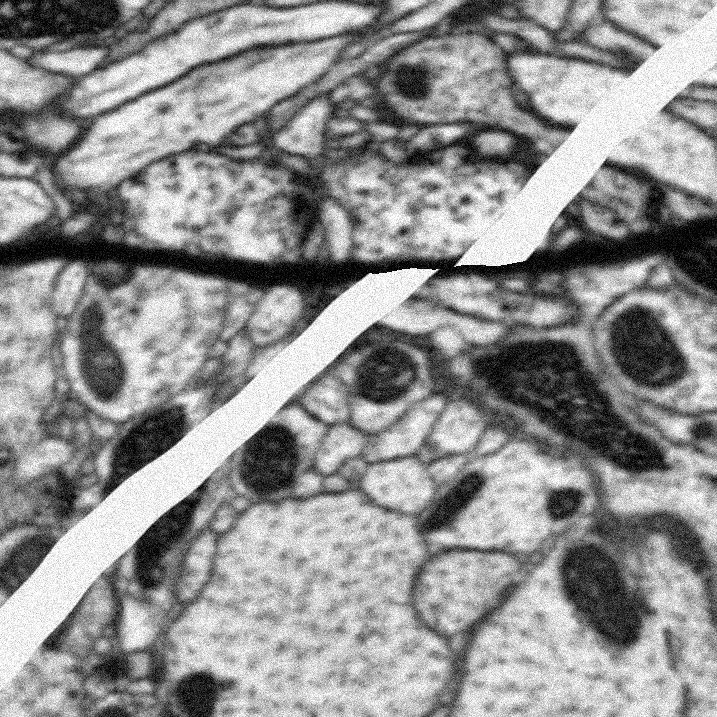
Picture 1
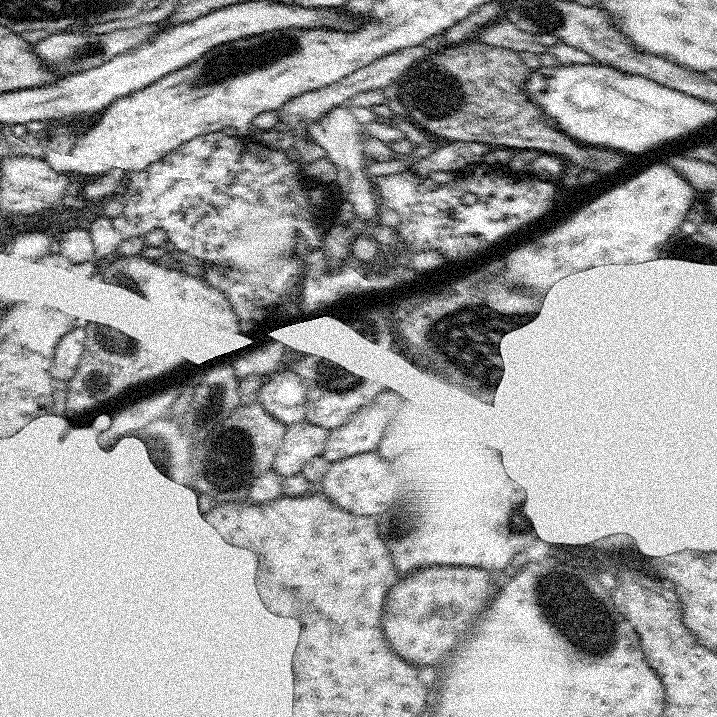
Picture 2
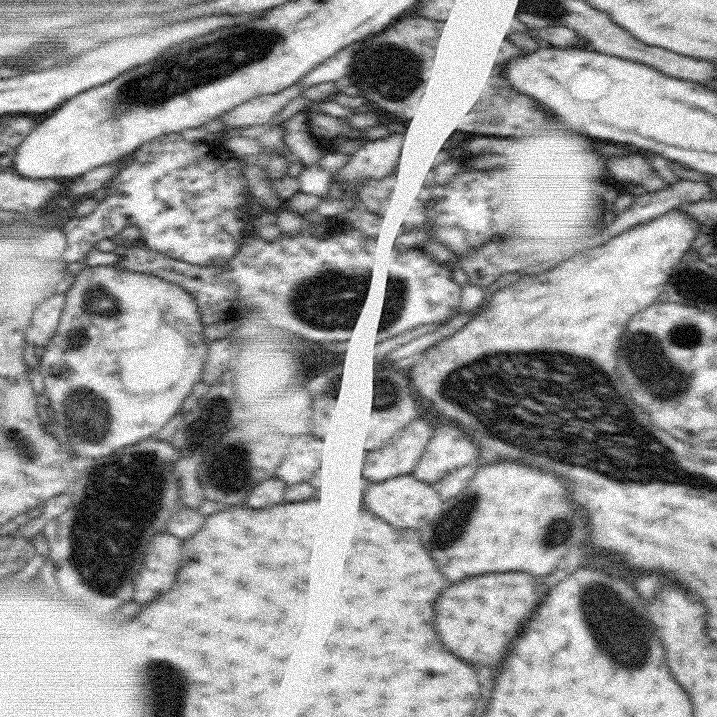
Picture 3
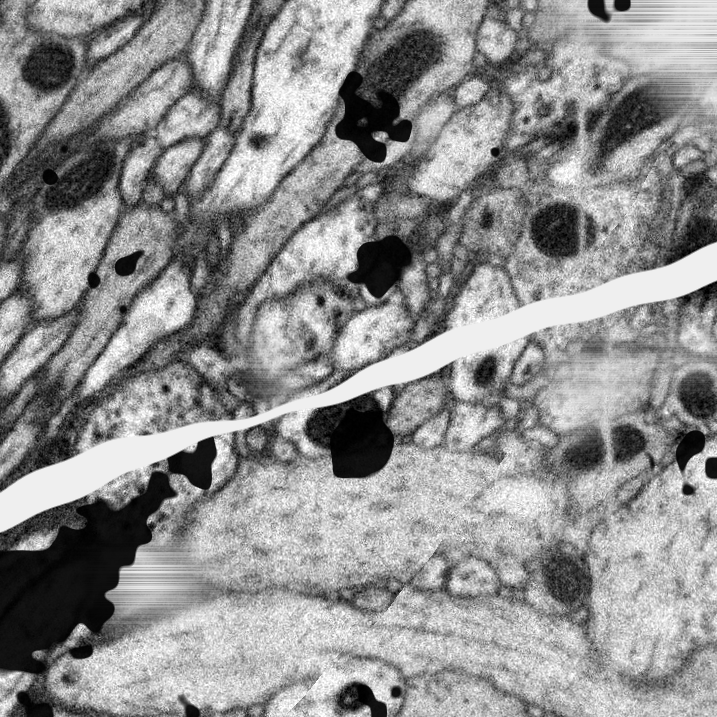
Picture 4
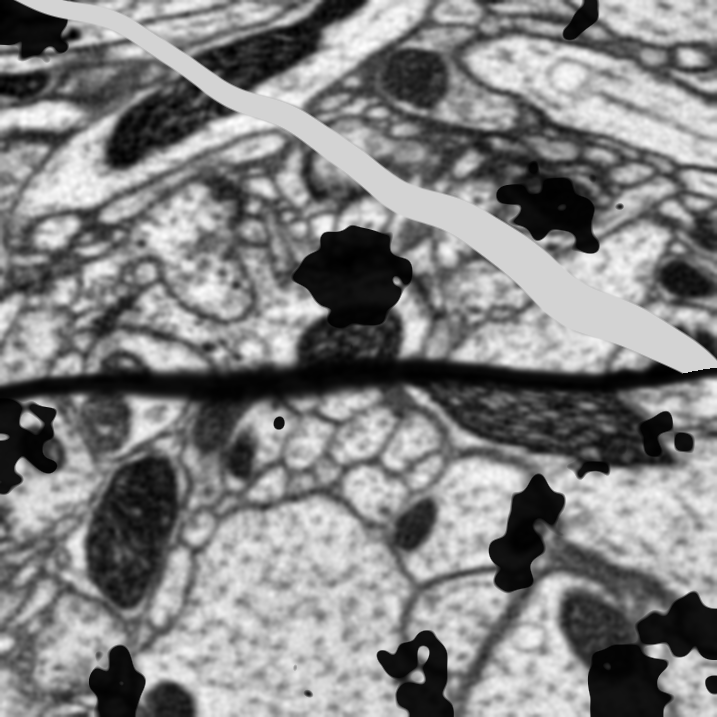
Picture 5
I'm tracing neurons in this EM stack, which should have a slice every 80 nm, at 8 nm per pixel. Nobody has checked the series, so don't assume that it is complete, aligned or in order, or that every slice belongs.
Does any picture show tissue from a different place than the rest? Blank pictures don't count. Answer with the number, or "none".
4

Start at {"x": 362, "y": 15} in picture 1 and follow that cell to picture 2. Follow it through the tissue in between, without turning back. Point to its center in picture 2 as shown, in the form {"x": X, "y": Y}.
{"x": 179, "y": 46}

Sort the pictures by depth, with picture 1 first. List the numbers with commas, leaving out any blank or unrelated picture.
1, 2, 3, 5

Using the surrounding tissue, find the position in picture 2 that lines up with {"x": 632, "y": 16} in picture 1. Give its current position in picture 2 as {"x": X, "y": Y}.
{"x": 668, "y": 31}

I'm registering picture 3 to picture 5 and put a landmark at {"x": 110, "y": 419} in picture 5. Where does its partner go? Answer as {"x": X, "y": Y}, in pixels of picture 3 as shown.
{"x": 89, "y": 424}

